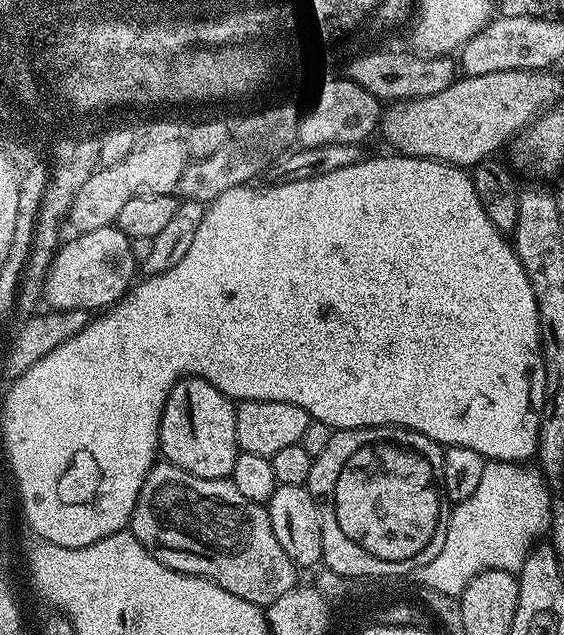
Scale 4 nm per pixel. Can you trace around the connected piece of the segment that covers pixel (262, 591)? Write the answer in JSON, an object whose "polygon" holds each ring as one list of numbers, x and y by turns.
{"polygon":[[168,462,154,463,153,469,147,474,147,478,139,490,139,498,135,502,135,510,133,511,131,521,131,531,135,538,138,539,138,542,141,543,154,558,162,563,163,566,169,567,172,571,182,572,187,576,211,580,217,587,227,590,231,594,235,594,235,598,243,598,247,602,258,606,273,604,275,598,287,594,298,583,297,575,299,575,299,569,296,564,291,562,291,558,287,558,283,546,279,546,279,538,275,538,275,530,271,530,271,518,269,517,268,507,243,498,243,494,239,494,239,490,235,490,235,486,228,479,208,480,207,478,199,478,190,472,185,472,179,466]]}

